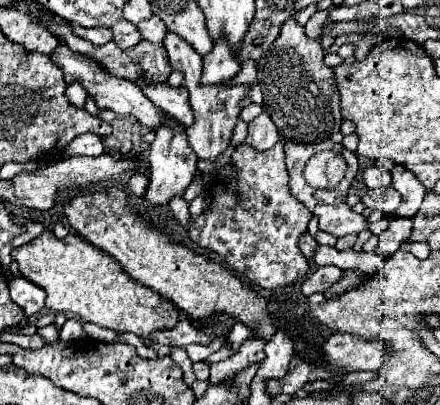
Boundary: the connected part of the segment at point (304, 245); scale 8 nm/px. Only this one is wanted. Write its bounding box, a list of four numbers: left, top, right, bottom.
[299,232,317,258]

